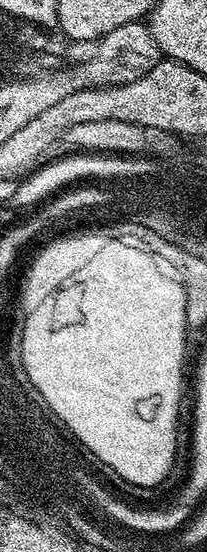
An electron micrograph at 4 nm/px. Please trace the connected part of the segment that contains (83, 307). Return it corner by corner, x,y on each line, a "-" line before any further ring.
110,245
58,297
50,297
34,317
25,317
21,322
20,363
44,403
117,477
145,489
161,485
174,467
177,408
184,396
182,360
188,357
182,341
182,328
186,326
184,291
167,280
165,273
152,272
153,266
154,261
142,257
138,249

